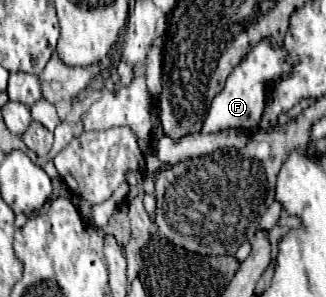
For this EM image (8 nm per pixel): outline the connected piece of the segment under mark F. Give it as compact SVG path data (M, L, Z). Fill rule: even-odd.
M265 38L261 44L257 44L229 74L223 90L213 98L207 118L203 122L203 134L217 134L227 128L245 128L247 132L255 134L259 126L259 118L265 108L267 98L267 84L279 82L283 76L291 72L291 66L287 62L285 48L273 48L271 40Z

